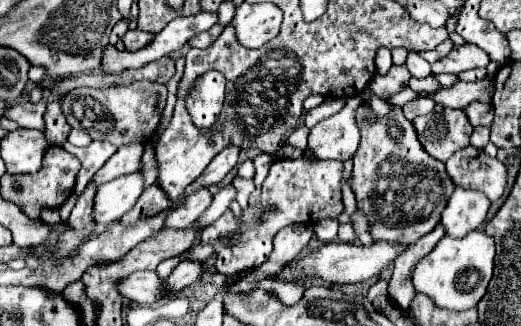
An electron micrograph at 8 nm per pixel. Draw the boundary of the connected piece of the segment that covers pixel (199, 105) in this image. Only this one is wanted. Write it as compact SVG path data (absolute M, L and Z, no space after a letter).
M207 72L197 80L197 90L187 98L187 110L201 130L211 128L225 99L225 78L219 72Z

